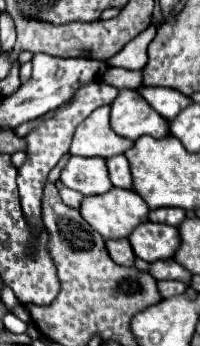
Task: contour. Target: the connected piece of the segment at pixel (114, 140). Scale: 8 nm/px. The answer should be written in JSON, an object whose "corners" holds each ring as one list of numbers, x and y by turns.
{"corners":[[102,105,100,109,94,109,84,123,76,127,70,155,80,157,104,157,110,159,114,155,126,153,134,141,128,141,126,137,120,137,110,127,110,105]]}

